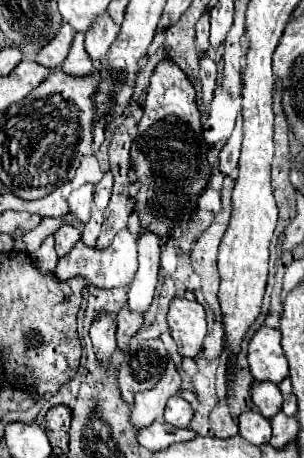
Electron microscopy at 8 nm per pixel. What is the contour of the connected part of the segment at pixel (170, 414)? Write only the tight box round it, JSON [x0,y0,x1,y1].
[165,396,193,428]

